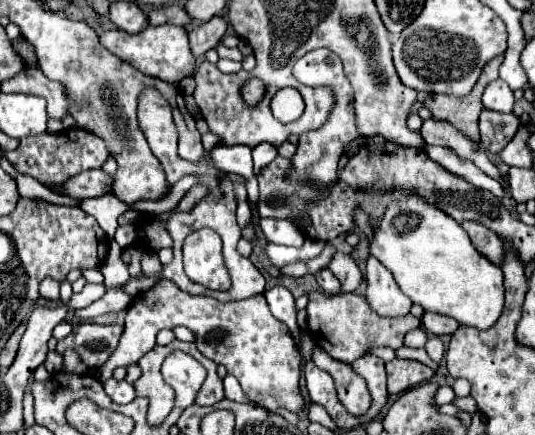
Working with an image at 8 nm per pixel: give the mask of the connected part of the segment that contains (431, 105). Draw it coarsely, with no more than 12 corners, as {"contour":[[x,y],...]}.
{"contour":[[503,56],[483,68],[473,90],[463,96],[433,94],[425,108],[435,120],[451,122],[479,142],[481,94],[497,76]]}

